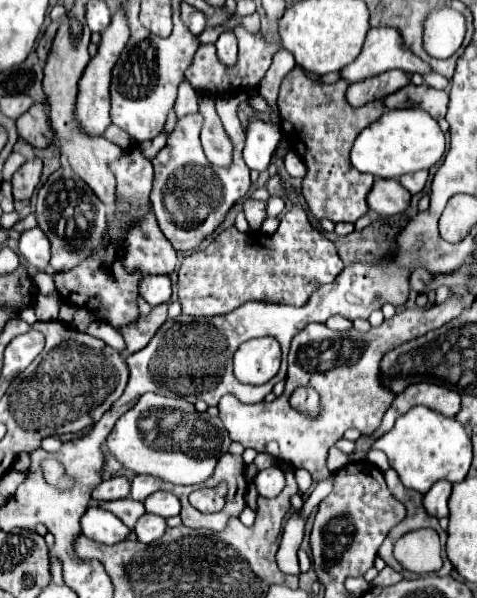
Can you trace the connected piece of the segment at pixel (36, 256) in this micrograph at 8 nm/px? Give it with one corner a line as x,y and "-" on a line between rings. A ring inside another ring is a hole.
39,227
29,229
29,231
25,231
21,235
21,239
19,239
19,251
37,269
45,269
49,265
51,243
49,243
47,235

